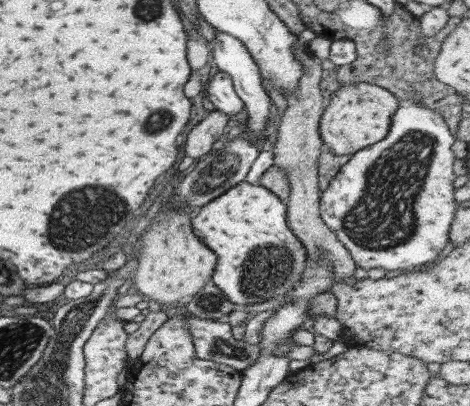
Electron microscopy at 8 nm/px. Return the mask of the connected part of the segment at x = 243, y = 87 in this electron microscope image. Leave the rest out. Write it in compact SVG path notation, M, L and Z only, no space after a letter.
M217 30L216 38L212 41L212 48L210 51L212 64L221 71L227 72L230 75L234 92L240 97L245 111L247 111L245 128L249 129L249 133L253 133L255 137L253 141L259 139L259 131L265 127L265 117L269 113L269 105L271 101L267 96L264 88L260 84L260 75L251 56L246 52L245 46L239 42L235 37L227 35Z

